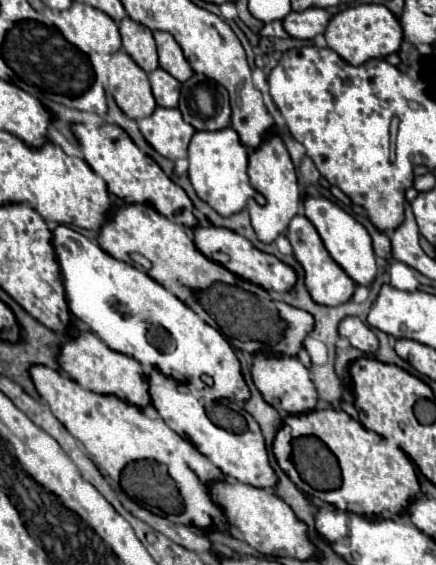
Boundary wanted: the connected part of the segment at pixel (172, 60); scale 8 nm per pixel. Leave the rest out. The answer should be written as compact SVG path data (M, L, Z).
M155 30L153 36L157 42L159 66L163 66L163 70L167 70L169 74L175 74L175 78L179 78L179 82L185 82L187 78L191 78L193 68L185 60L183 50L175 42L175 38L169 32L161 32L161 30Z

